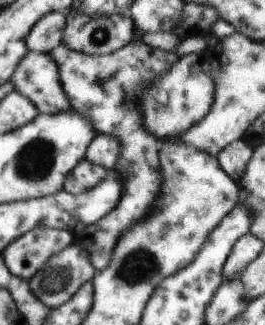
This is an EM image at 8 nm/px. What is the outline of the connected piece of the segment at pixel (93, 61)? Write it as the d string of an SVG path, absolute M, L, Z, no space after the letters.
M135 38L124 48L108 54L108 56L87 55L84 52L70 50L63 42L50 54L54 57L59 70L59 82L74 110L86 118L92 118L94 130L98 134L118 136L122 142L120 158L112 169L121 175L122 194L116 208L109 212L90 228L84 228L80 238L76 237L74 244L79 244L89 254L89 261L96 272L110 264L111 254L118 237L137 223L152 206L152 202L160 194L160 176L158 176L158 152L160 144L146 128L142 128L142 116L134 104L138 104L138 96L142 88L154 82L162 72L168 72L180 56L162 49L152 48Z

